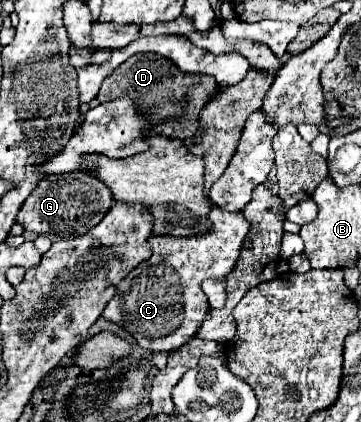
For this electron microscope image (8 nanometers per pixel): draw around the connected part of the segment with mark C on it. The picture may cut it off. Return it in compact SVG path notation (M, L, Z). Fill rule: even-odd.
M211 207L209 219L211 229L193 239L151 235L147 243L153 255L119 283L117 293L103 309L103 319L121 323L143 349L169 353L185 345L209 311L207 297L201 291L203 279L225 277L239 259L243 239L249 231L245 217L241 213L229 213L223 207Z

